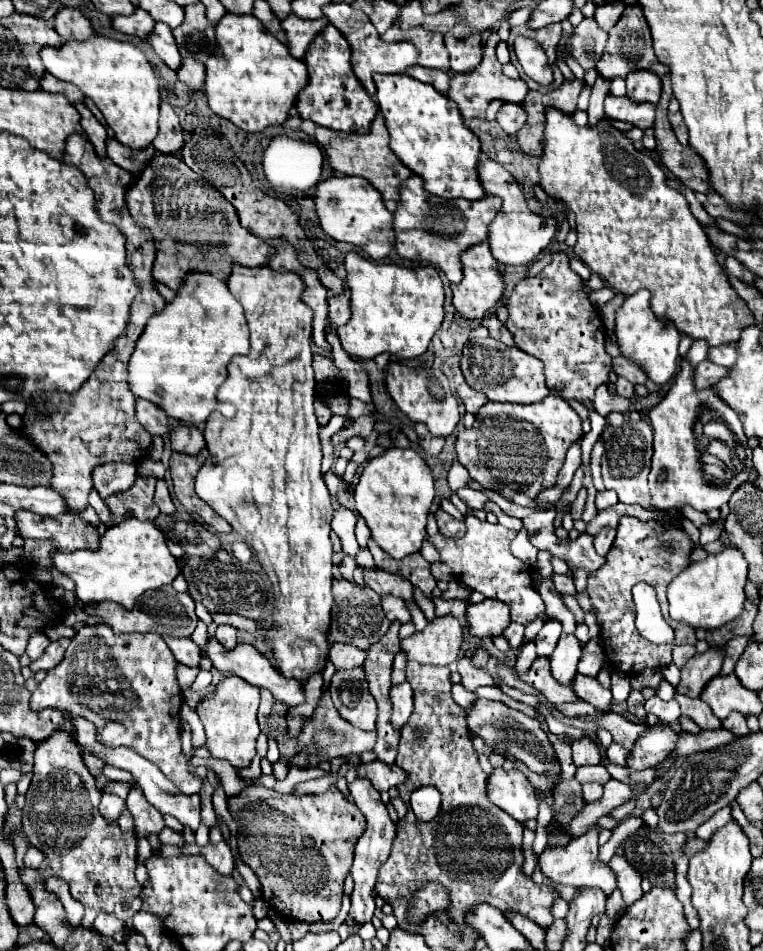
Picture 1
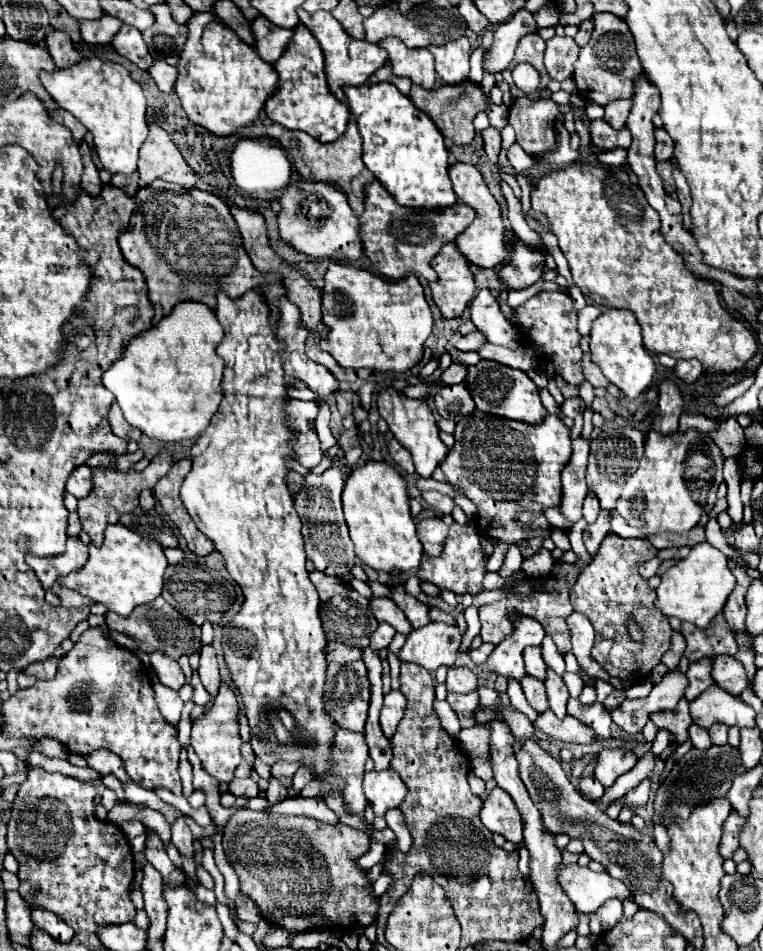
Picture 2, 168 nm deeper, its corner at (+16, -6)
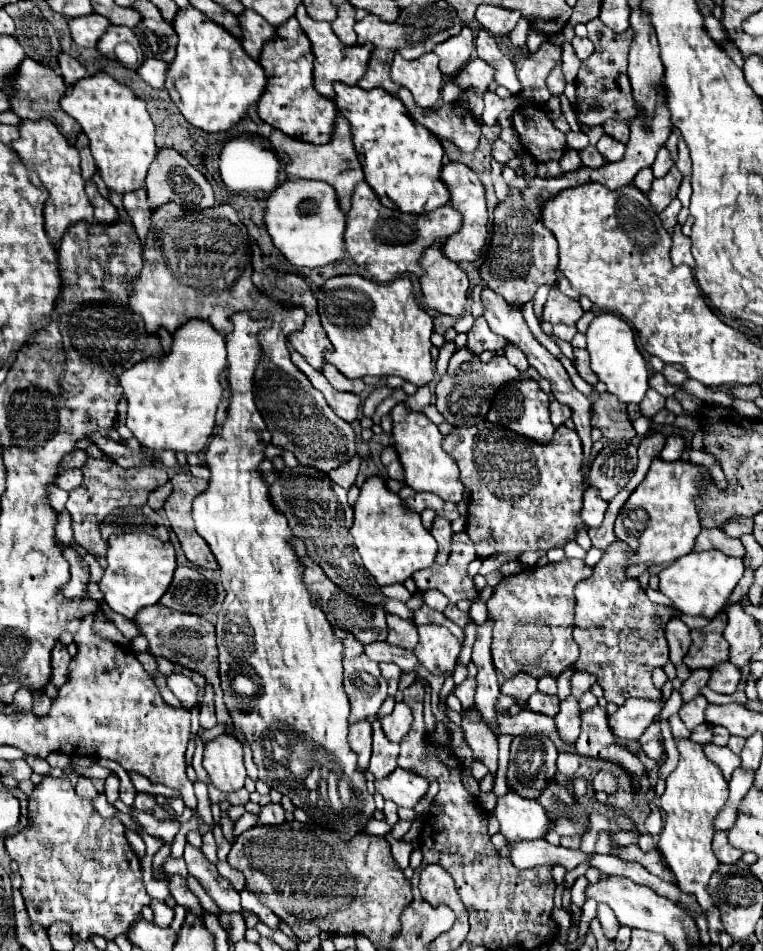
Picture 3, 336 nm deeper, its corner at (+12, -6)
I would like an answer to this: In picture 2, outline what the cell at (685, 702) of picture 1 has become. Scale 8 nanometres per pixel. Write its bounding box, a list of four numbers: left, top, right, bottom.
[690,724,712,750]

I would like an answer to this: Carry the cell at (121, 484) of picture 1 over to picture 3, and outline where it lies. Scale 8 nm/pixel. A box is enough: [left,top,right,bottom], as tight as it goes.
[56,468,84,492]

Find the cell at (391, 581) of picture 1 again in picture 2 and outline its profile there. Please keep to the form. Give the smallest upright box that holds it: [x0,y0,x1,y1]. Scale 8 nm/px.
[372,598,412,634]

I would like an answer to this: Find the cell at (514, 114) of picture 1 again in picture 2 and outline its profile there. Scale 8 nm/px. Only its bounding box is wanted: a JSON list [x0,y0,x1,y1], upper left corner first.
[482,128,502,164]

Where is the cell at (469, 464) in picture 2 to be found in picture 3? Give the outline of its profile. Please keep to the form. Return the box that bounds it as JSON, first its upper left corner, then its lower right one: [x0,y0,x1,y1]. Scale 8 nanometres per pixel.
[442,424,582,558]

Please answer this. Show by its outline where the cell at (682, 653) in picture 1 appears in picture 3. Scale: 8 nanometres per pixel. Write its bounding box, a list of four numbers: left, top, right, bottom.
[666,618,692,664]

